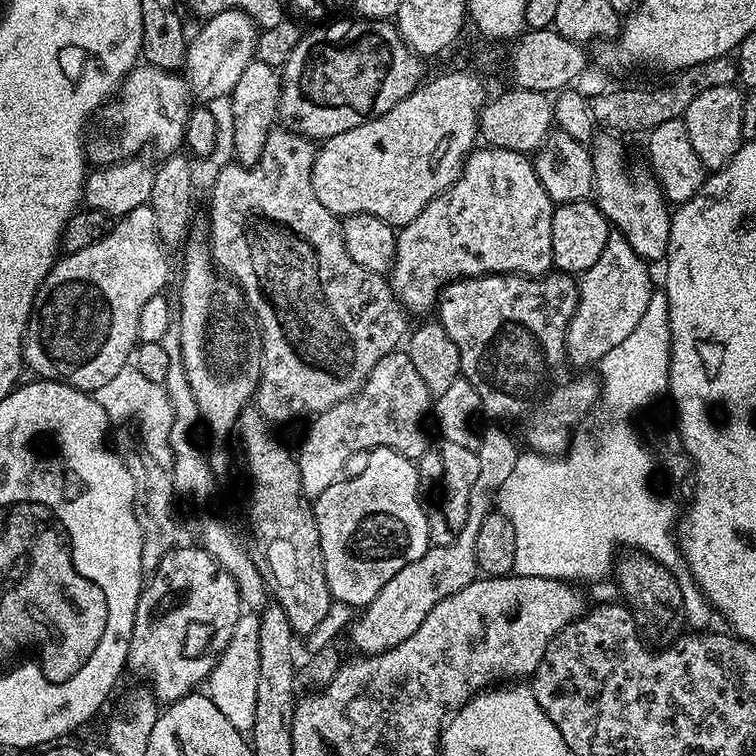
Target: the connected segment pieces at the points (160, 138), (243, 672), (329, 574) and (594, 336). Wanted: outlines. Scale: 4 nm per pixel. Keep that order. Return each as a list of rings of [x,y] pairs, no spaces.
[[[226,10],[207,17],[205,24],[208,25],[196,37],[188,40],[186,73],[189,85],[180,74],[151,66],[137,66],[128,73],[122,91],[100,109],[91,125],[86,140],[89,165],[109,166],[139,157],[143,153],[140,151],[150,147],[155,140],[161,154],[179,153],[184,144],[188,115],[194,107],[192,92],[200,102],[219,96],[231,97],[234,86],[238,86],[238,78],[242,78],[256,54],[256,21],[244,12]]]
[[[241,614],[234,626],[234,634],[230,634],[230,642],[226,642],[226,650],[220,652],[212,673],[206,681],[206,694],[226,714],[226,719],[245,734],[251,733],[254,726],[254,702],[258,698],[258,626],[259,615]]]
[[[374,448],[367,453],[365,460],[368,461],[361,466],[360,473],[357,476],[352,476],[349,480],[344,480],[345,478],[337,479],[335,484],[332,484],[326,490],[322,490],[322,494],[315,497],[314,500],[318,538],[320,539],[320,549],[322,550],[324,573],[326,574],[326,586],[330,590],[333,601],[340,603],[341,600],[342,603],[356,608],[355,610],[363,609],[375,598],[378,590],[382,590],[382,586],[386,586],[386,582],[390,582],[390,578],[394,578],[394,574],[398,574],[398,570],[402,570],[402,566],[410,566],[410,562],[418,562],[418,558],[422,558],[422,554],[426,554],[430,547],[426,514],[424,513],[425,507],[420,495],[420,474],[417,465],[409,457],[398,454],[389,448]]]
[[[609,231],[606,238],[606,250],[602,250],[598,262],[590,266],[579,277],[578,287],[580,297],[576,303],[574,314],[568,323],[568,333],[564,339],[566,356],[580,367],[580,370],[588,370],[591,366],[599,365],[600,359],[609,352],[614,346],[618,346],[633,332],[634,326],[638,326],[638,321],[642,319],[642,314],[646,314],[646,306],[650,306],[650,298],[654,291],[652,276],[648,273],[649,265],[642,257],[636,253],[634,246],[626,242],[626,238],[621,232]]]

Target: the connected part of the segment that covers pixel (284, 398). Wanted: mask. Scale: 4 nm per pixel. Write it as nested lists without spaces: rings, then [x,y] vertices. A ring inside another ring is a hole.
[[[283,126],[273,127],[272,133],[266,138],[266,146],[262,146],[262,158],[258,158],[258,162],[251,166],[235,162],[225,165],[218,174],[217,181],[214,182],[210,193],[212,206],[208,210],[208,226],[212,230],[212,240],[210,239],[212,259],[215,267],[221,273],[231,277],[238,285],[242,293],[243,303],[250,309],[251,315],[258,325],[258,339],[262,349],[262,359],[260,361],[260,385],[256,388],[254,407],[269,422],[296,420],[299,416],[315,418],[320,413],[335,408],[343,400],[352,399],[363,387],[364,381],[368,379],[369,374],[374,370],[374,366],[378,366],[378,362],[382,358],[393,355],[399,349],[396,347],[399,344],[401,347],[402,341],[410,332],[409,313],[392,293],[391,283],[381,273],[362,270],[362,266],[358,266],[358,262],[354,262],[354,258],[350,258],[344,241],[341,217],[334,215],[330,210],[326,210],[326,206],[322,206],[322,202],[318,202],[318,194],[314,194],[314,186],[312,185],[316,150],[317,145],[309,140],[307,136],[292,132]]]

